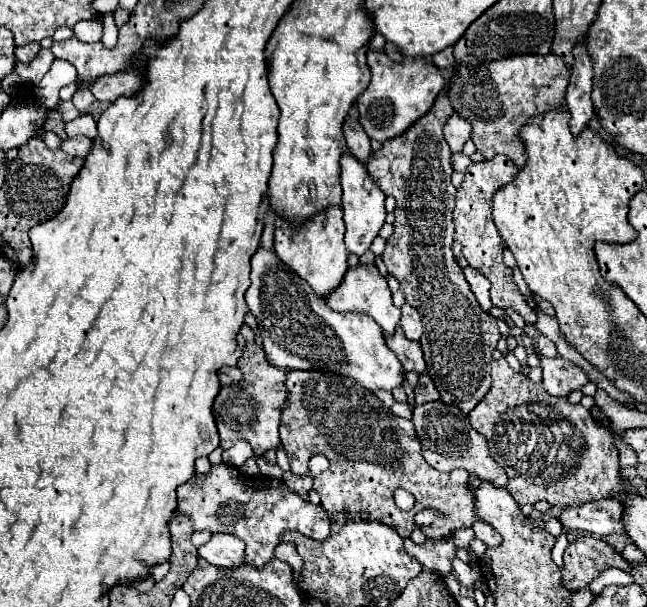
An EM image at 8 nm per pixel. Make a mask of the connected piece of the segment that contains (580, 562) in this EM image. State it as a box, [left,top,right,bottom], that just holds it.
[563,536,631,590]

